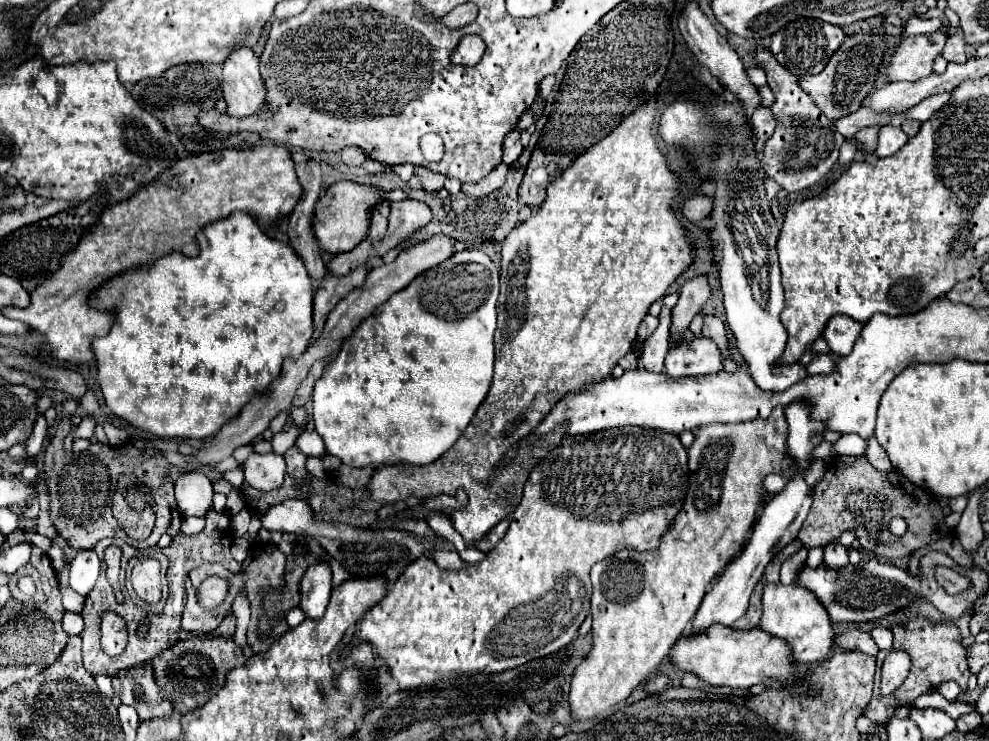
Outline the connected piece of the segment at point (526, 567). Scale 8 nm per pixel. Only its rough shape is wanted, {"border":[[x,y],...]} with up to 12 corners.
{"border":[[672,433],[564,437],[462,571],[408,565],[364,615],[412,691],[550,655],[590,567],[656,549]]}

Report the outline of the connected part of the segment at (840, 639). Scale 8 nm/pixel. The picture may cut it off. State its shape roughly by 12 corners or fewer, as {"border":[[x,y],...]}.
{"border":[[850,627],[838,635],[836,645],[876,655],[878,645],[870,633]]}

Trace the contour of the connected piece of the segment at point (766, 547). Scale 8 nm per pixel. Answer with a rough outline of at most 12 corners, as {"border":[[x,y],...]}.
{"border":[[802,477],[762,511],[752,537],[704,595],[688,637],[730,627],[812,505]]}

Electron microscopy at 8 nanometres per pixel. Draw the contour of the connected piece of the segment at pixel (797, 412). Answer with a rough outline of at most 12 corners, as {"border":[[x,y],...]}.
{"border":[[792,403],[788,453],[796,465],[812,461],[826,425],[812,419],[804,403]]}

